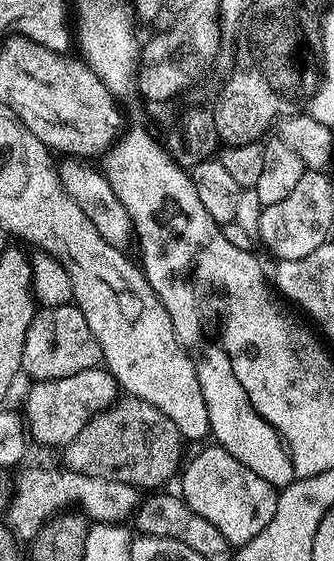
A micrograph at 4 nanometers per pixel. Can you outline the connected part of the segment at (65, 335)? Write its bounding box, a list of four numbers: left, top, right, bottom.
[21,304,101,381]

